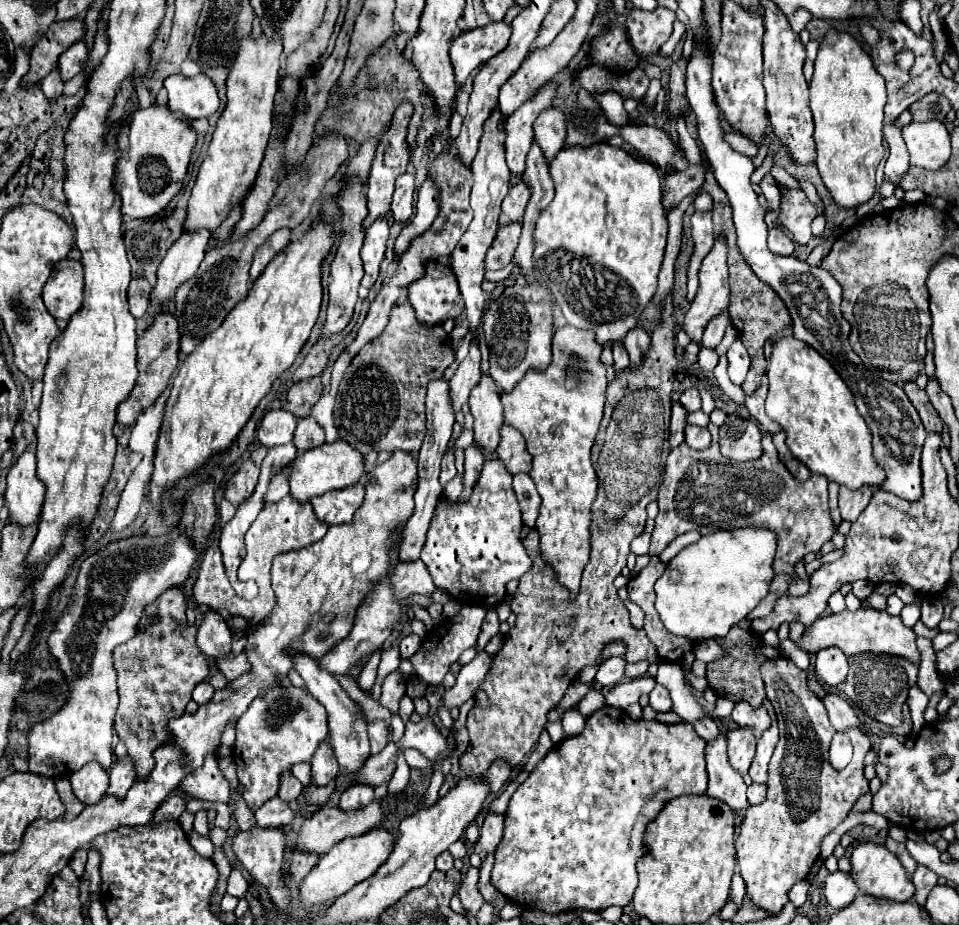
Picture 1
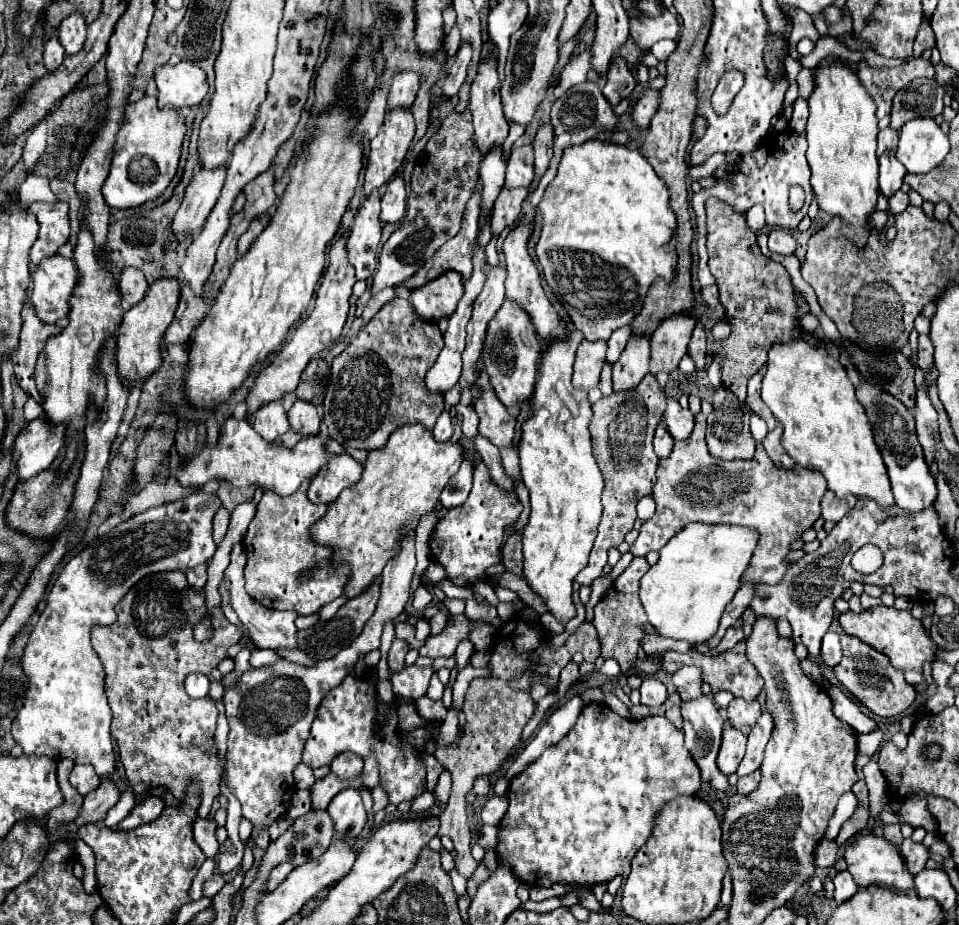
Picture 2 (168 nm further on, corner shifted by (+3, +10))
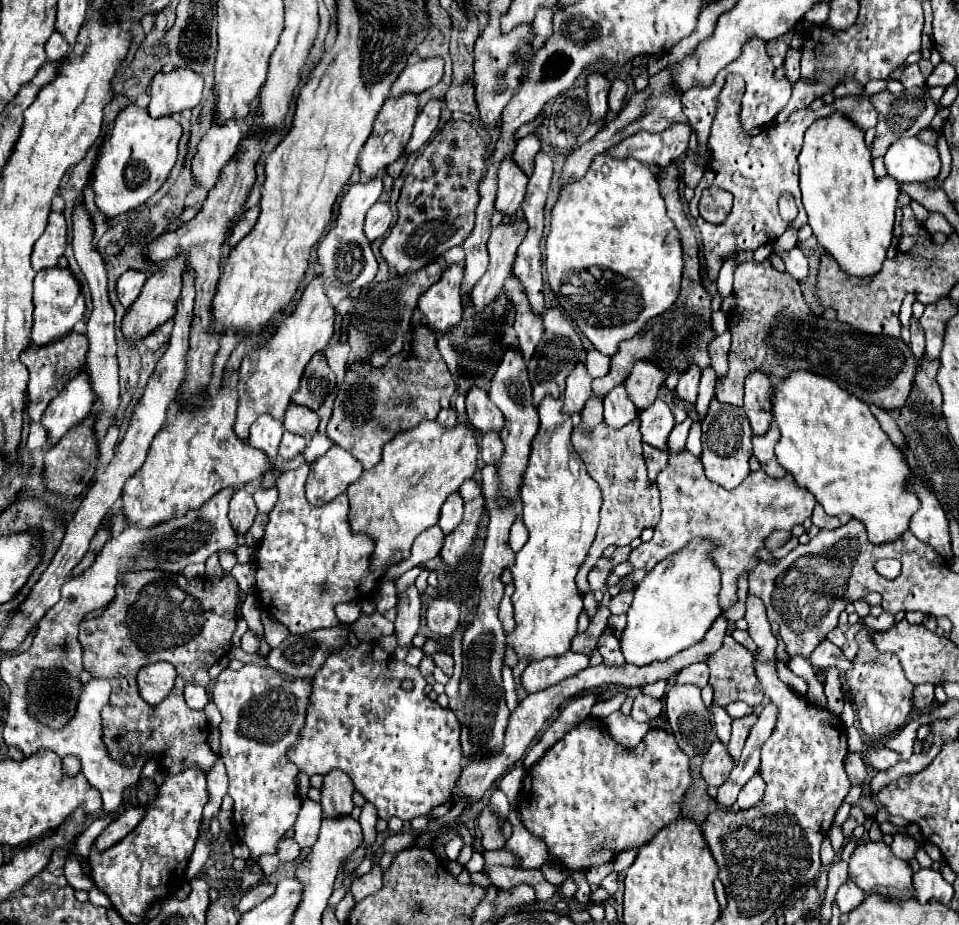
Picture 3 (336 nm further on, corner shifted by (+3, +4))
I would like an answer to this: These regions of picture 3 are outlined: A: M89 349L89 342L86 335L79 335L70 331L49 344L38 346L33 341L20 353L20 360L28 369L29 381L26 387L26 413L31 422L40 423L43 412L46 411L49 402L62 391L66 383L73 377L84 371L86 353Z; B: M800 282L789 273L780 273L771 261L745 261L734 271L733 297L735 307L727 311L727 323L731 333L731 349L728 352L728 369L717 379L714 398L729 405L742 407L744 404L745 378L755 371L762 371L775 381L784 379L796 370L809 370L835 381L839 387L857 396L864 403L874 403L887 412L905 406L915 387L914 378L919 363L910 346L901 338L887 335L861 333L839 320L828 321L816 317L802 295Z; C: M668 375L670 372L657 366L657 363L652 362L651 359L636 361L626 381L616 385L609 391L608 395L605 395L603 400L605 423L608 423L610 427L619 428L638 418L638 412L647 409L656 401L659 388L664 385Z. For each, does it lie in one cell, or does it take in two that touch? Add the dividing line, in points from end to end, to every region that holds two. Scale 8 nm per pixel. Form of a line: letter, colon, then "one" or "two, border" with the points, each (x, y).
A: one
B: one
C: two, border (624, 382), (628, 397), (638, 411)

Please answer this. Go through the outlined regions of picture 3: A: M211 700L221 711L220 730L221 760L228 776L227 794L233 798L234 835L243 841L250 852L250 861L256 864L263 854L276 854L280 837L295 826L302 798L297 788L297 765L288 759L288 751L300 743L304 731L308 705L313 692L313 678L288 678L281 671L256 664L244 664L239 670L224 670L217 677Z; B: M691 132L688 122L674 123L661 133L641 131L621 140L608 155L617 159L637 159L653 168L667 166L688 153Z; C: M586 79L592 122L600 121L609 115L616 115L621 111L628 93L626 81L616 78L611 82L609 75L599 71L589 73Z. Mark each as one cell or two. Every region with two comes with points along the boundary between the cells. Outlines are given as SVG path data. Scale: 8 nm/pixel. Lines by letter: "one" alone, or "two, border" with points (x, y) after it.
A: one
B: one
C: two, border (612, 82), (607, 93), (607, 105), (611, 114)

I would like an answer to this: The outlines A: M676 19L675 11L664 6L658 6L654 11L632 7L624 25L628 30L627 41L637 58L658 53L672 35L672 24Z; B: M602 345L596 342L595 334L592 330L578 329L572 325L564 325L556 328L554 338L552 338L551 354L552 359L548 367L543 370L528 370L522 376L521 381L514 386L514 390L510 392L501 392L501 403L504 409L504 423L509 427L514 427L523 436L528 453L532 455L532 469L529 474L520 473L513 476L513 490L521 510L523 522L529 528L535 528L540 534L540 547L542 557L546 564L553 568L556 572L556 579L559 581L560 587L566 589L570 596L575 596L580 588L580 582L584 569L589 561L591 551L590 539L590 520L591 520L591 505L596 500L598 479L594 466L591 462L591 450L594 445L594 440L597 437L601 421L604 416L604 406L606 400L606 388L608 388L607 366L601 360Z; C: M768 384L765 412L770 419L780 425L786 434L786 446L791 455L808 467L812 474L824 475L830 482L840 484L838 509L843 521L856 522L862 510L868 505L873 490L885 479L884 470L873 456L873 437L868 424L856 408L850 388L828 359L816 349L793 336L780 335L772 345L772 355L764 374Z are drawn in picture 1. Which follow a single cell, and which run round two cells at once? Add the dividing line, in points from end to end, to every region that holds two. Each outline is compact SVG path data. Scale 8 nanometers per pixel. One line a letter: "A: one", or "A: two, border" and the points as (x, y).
A: one
B: two, border (529, 474), (540, 497), (535, 527)
C: two, border (840, 486), (844, 485), (850, 489), (857, 489), (862, 485), (870, 485), (874, 488)

